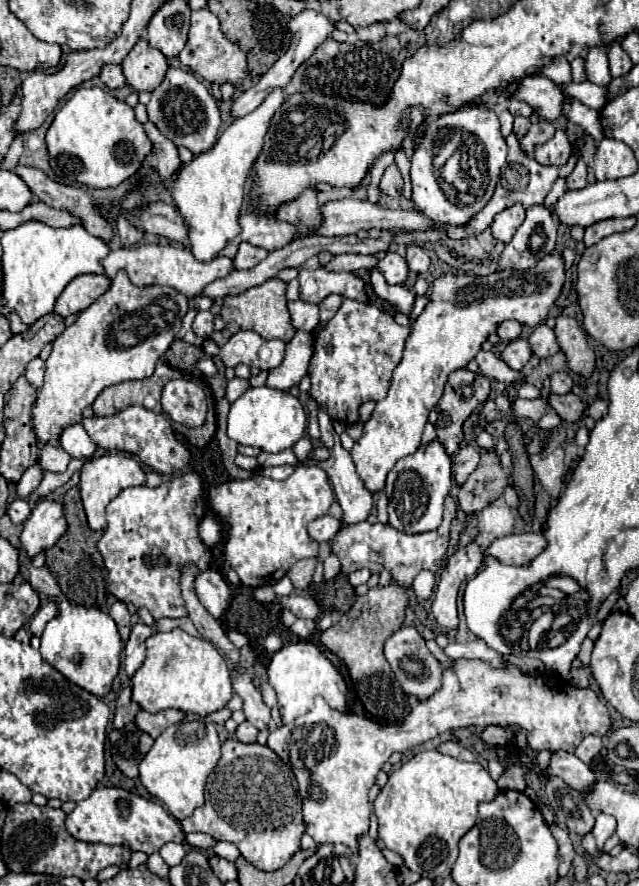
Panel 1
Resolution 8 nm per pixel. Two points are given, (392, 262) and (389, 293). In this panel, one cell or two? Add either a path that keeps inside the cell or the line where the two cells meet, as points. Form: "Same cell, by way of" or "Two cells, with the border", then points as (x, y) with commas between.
Two cells, with the border (377, 267), (377, 269), (382, 273), (382, 276), (384, 276), (388, 284), (391, 284), (392, 286), (406, 285)

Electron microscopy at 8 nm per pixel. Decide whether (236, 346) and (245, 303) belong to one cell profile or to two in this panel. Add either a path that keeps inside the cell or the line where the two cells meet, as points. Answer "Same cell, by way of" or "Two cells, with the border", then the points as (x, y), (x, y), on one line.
Two cells, with the border (220, 347), (224, 346), (239, 331), (256, 332), (264, 340), (278, 339), (286, 343)

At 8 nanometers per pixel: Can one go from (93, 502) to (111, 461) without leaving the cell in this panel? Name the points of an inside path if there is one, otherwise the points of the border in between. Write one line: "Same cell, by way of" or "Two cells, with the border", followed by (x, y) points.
Same cell, by way of (108, 479)

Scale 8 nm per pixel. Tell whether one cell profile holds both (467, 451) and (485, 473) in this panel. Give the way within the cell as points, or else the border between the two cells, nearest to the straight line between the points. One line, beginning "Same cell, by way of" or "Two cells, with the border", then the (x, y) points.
Two cells, with the border (457, 486), (462, 485), (478, 467), (480, 450)

